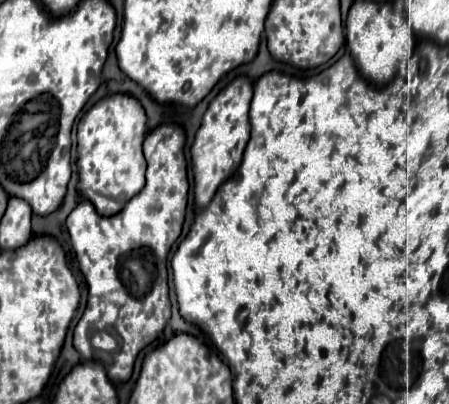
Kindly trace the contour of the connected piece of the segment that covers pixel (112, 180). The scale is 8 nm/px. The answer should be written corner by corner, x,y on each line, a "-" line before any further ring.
114,93
100,99
82,115
78,123
78,189
92,201
100,215
118,213
126,201
142,191
146,171
146,159
142,155
144,137
146,113
142,105
126,93

